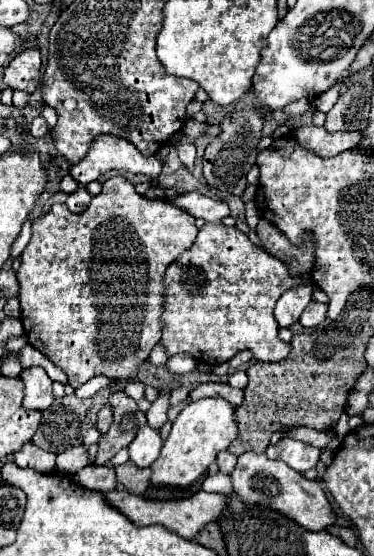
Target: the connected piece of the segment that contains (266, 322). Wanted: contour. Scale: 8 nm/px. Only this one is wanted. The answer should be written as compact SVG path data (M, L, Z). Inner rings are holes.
M205 222L193 242L193 248L185 250L179 260L169 264L165 272L165 312L161 314L161 346L167 356L191 354L199 364L223 364L241 350L251 350L257 362L279 362L289 356L291 348L279 338L279 324L273 316L273 308L283 292L295 284L313 284L311 274L293 276L285 262L277 256L255 246L247 234L237 228L229 228L223 222Z

